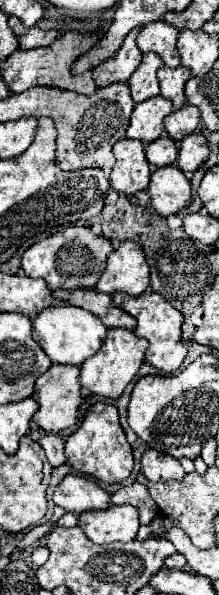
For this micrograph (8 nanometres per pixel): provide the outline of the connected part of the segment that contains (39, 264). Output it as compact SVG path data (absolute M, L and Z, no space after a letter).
M68 227L56 235L50 235L38 243L34 243L22 255L22 271L28 277L40 277L48 283L52 291L56 289L94 289L100 275L106 269L106 259L114 251L112 243L96 235L88 227Z

